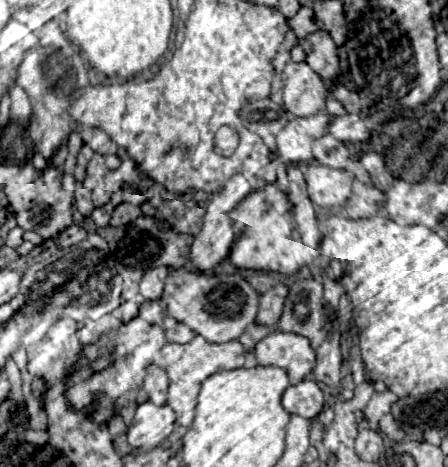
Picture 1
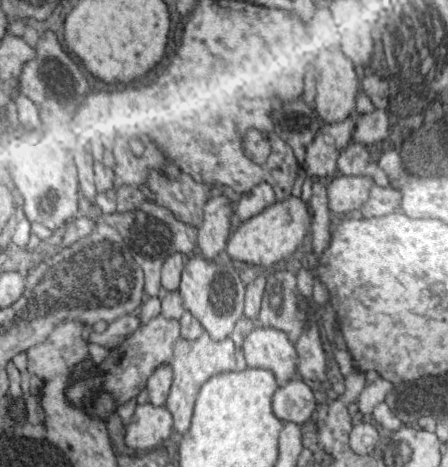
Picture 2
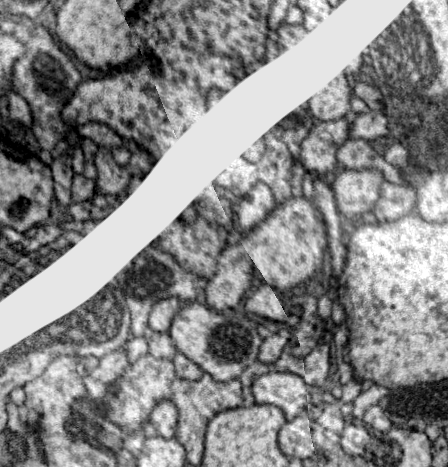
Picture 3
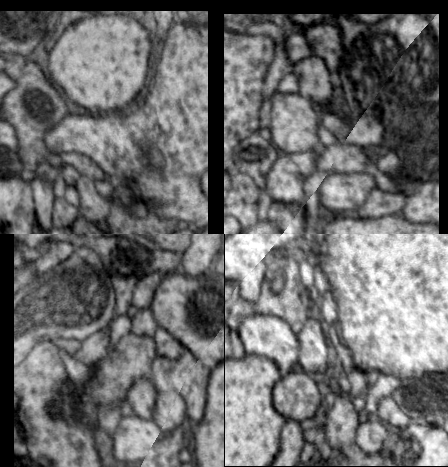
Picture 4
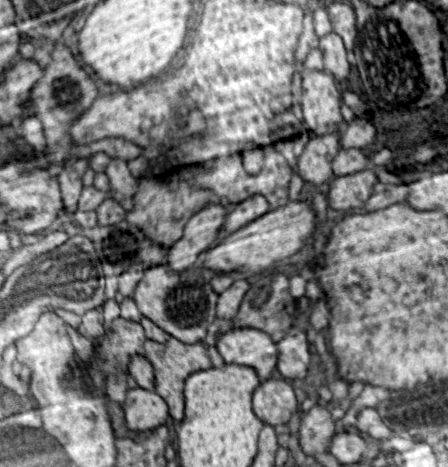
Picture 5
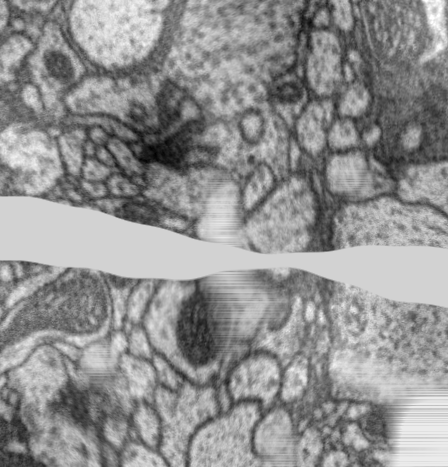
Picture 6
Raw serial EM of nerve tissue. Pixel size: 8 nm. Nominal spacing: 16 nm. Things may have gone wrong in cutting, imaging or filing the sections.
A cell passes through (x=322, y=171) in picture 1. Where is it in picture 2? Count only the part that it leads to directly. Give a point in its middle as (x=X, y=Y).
(x=346, y=194)

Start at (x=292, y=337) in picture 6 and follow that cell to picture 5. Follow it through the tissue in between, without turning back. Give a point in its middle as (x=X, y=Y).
(x=266, y=307)

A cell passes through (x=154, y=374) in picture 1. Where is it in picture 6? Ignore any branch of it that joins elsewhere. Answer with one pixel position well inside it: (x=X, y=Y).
(x=146, y=424)

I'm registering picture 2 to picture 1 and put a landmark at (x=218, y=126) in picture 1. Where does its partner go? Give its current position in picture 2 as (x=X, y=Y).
(x=247, y=127)

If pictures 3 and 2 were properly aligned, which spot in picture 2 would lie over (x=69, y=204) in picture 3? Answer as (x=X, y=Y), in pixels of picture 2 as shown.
(x=95, y=196)

